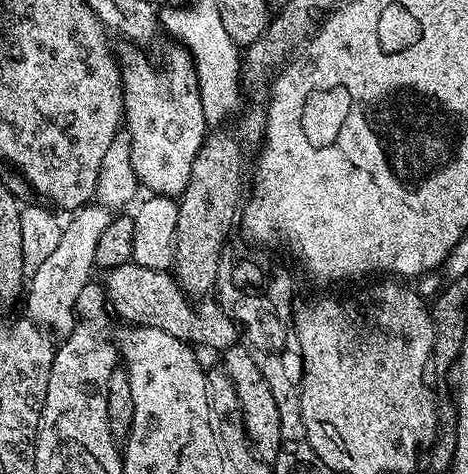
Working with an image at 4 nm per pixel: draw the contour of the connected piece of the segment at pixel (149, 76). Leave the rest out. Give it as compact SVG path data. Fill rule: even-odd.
M130 45L126 52L121 52L120 66L122 68L122 114L124 116L124 131L130 137L130 156L132 157L132 169L136 173L139 184L143 188L147 187L147 192L155 195L168 195L171 197L181 196L188 185L188 177L192 173L192 161L196 161L196 153L200 153L200 145L205 141L208 128L206 126L206 118L204 117L204 105L200 97L200 89L198 88L198 74L194 68L194 58L191 57L189 51L185 47L175 46L175 51L170 55L170 64L167 65L166 71L157 71L154 63L142 51L137 51L137 46Z

